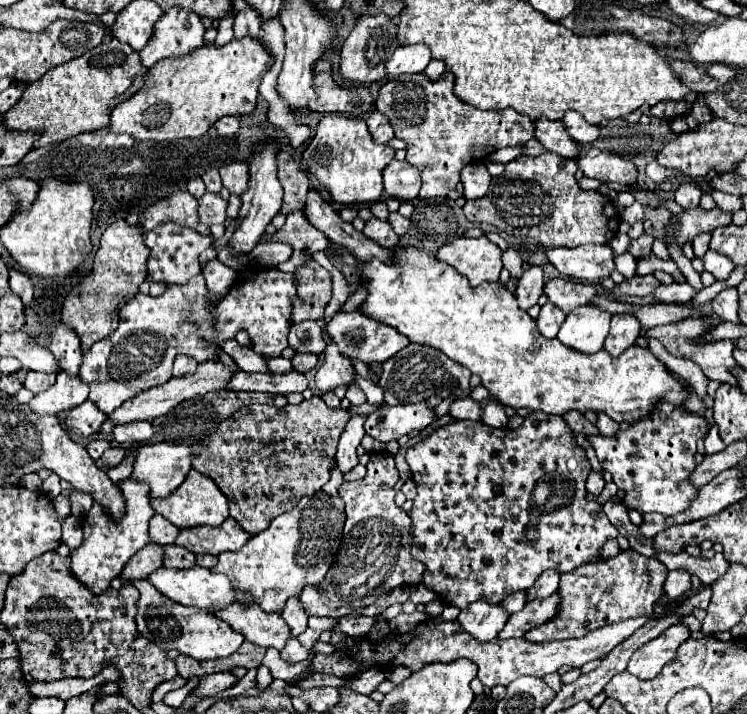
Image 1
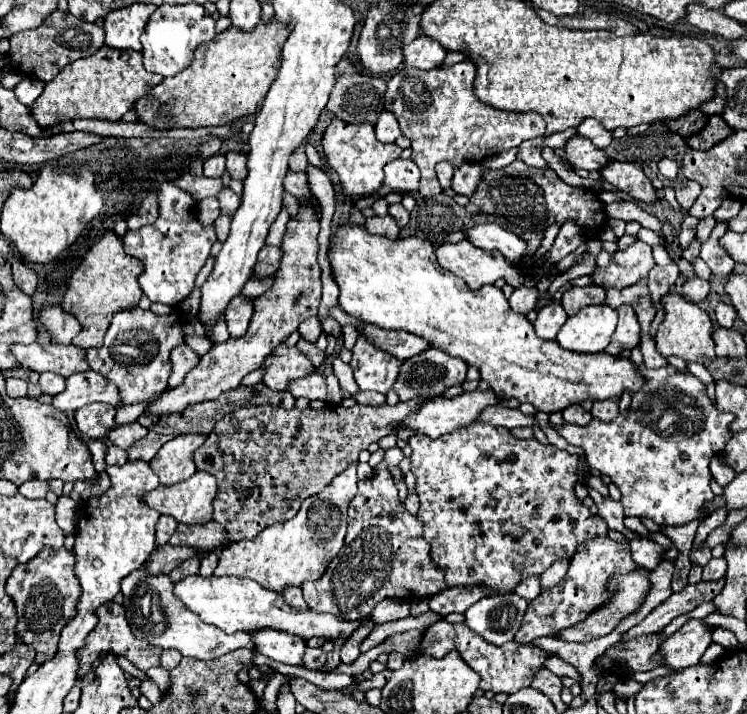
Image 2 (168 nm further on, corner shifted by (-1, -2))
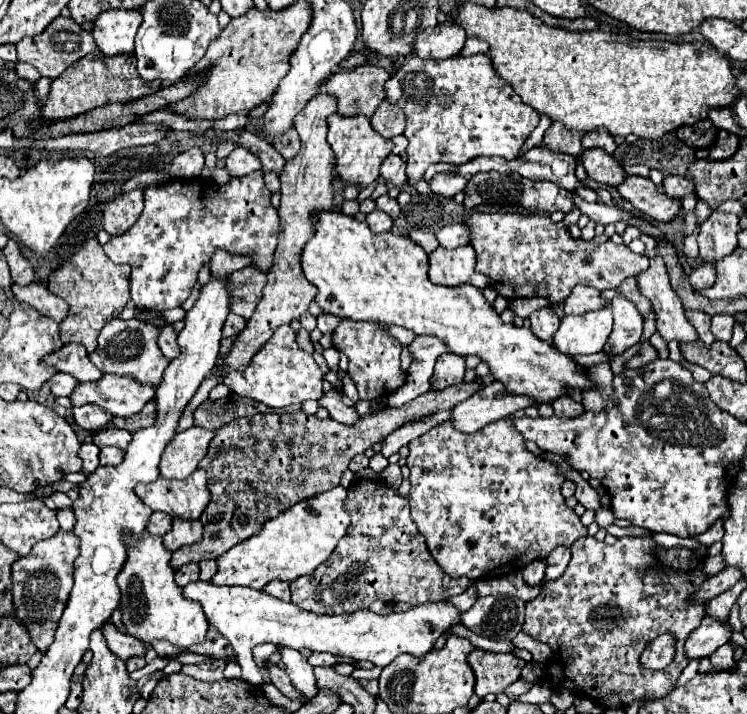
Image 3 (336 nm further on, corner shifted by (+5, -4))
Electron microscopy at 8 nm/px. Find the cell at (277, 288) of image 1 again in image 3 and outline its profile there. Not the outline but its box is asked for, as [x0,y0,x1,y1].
[89,318,169,388]

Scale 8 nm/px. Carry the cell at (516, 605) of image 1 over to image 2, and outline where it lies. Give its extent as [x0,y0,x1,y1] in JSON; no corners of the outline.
[515,576,541,602]

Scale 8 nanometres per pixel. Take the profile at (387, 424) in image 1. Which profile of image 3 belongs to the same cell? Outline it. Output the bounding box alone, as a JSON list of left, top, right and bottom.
[451,382,531,432]

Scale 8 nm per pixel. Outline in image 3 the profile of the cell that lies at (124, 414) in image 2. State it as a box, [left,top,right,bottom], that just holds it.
[159,326,181,360]

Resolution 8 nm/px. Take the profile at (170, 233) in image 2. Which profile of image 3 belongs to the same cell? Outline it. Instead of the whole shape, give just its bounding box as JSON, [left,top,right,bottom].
[105,172,279,310]

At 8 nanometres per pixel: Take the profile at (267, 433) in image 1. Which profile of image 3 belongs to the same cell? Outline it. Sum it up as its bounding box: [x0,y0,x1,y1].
[169,382,481,570]

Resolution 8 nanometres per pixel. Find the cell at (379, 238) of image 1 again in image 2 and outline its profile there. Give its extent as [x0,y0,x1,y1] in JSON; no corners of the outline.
[365,214,399,240]

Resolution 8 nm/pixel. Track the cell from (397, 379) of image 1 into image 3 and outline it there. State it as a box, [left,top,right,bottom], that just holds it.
[431,352,465,390]

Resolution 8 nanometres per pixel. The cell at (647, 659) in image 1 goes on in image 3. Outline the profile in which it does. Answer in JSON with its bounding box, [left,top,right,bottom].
[685,618,731,660]

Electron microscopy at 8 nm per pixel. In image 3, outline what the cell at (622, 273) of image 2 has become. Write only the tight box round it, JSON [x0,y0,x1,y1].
[465,214,649,304]

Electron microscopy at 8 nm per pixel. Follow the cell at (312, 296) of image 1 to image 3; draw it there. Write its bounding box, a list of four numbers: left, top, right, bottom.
[219,94,337,376]

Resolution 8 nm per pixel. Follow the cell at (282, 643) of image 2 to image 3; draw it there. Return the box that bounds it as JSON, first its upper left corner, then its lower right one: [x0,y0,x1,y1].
[279,646,319,698]

